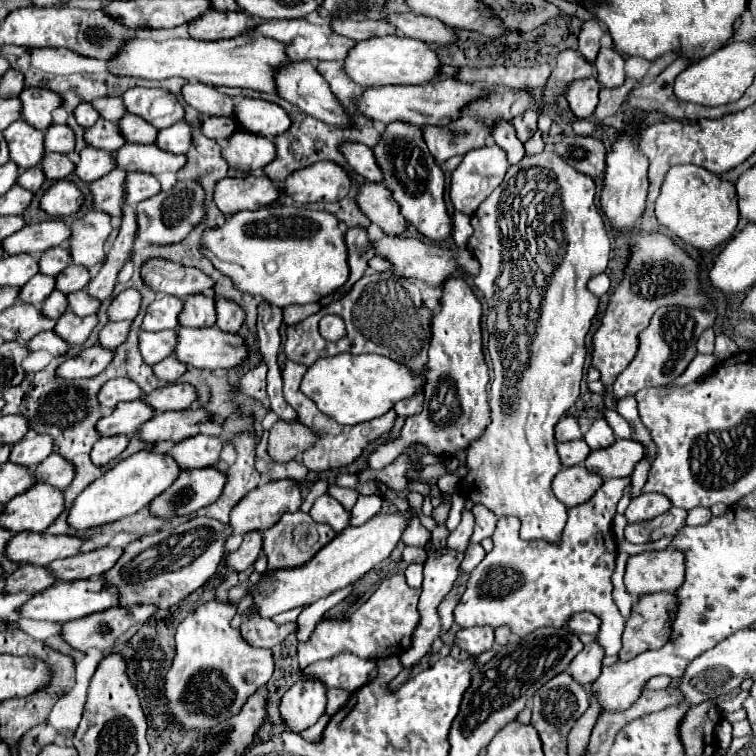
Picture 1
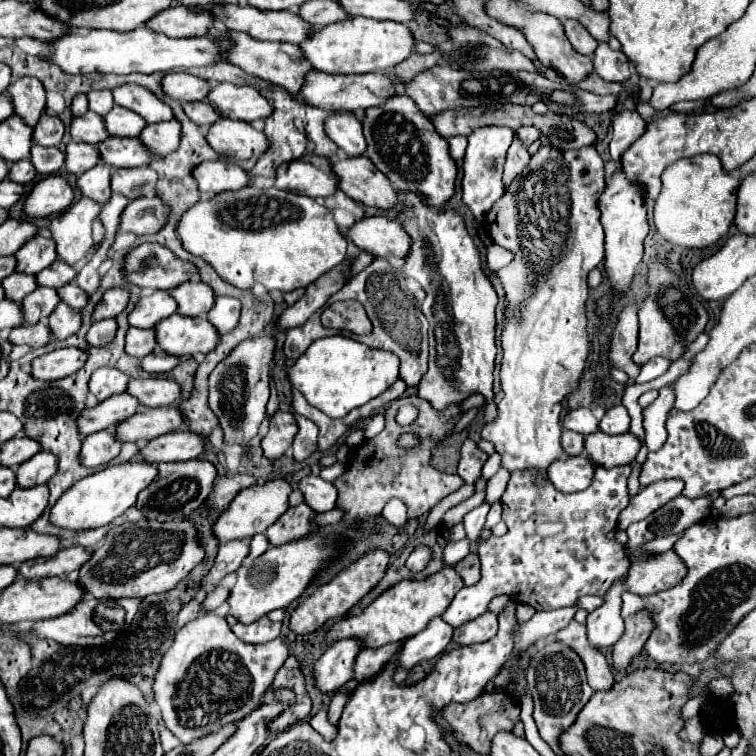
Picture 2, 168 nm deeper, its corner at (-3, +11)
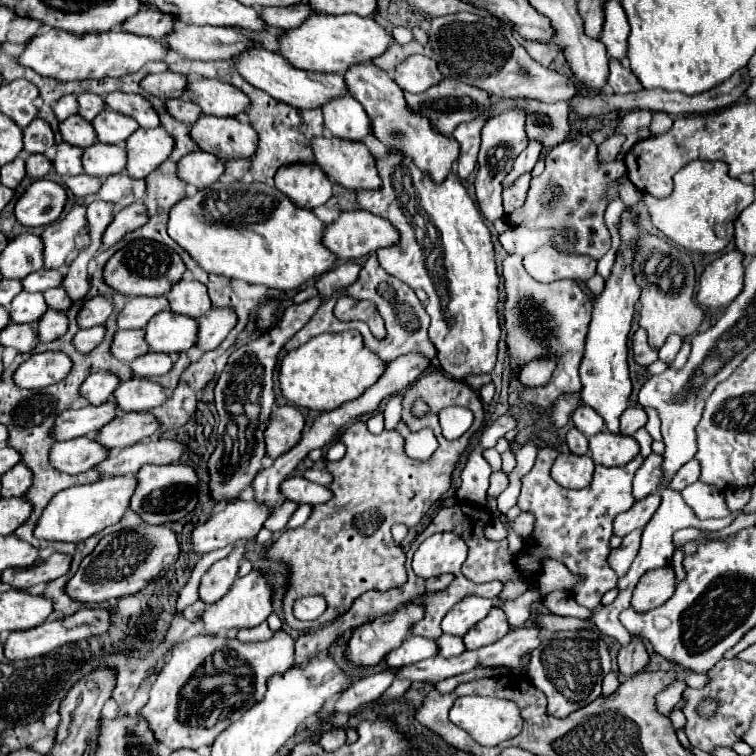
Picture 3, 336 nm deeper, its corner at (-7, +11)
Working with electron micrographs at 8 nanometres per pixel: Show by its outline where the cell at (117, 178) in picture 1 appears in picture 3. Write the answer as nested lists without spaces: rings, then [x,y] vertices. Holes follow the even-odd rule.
[[[78,174],[78,176],[72,176],[72,178],[66,178],[66,186],[74,192],[76,198],[84,198],[84,196],[98,192],[98,188],[102,186],[102,178]]]

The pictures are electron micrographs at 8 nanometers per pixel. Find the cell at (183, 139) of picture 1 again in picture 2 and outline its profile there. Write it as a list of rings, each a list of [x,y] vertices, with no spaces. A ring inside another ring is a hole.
[[[176,120],[170,122],[158,122],[158,124],[148,124],[140,136],[142,144],[150,150],[154,158],[164,158],[166,154],[174,152],[178,148],[180,140],[180,124]]]

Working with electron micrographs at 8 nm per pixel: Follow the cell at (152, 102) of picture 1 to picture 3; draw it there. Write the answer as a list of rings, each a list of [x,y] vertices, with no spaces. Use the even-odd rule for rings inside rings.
[[[110,92],[106,96],[106,106],[120,112],[120,114],[132,116],[140,124],[140,128],[156,128],[156,126],[160,126],[158,124],[158,112],[150,104],[150,100],[140,96],[140,94]]]

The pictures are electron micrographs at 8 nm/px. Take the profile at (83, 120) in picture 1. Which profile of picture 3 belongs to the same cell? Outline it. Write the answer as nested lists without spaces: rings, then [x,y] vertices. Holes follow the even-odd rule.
[[[62,96],[58,100],[58,104],[54,106],[54,112],[56,112],[58,120],[66,120],[66,118],[78,114],[78,98],[76,96]]]

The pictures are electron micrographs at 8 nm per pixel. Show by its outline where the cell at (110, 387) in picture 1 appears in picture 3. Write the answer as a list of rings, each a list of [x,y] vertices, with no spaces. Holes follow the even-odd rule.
[[[96,372],[84,380],[84,384],[80,386],[80,396],[84,396],[90,404],[98,406],[112,398],[118,384],[120,380],[112,372]]]

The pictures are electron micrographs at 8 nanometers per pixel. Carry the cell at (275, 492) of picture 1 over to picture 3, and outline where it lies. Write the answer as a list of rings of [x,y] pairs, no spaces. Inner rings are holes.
[[[234,500],[216,512],[206,524],[200,524],[192,532],[194,550],[206,554],[216,548],[226,548],[238,540],[254,540],[272,510],[256,500]]]

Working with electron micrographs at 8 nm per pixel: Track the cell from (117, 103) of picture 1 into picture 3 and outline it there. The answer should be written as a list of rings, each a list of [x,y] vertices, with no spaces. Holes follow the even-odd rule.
[[[84,92],[78,96],[78,114],[84,116],[86,120],[94,120],[94,116],[98,116],[98,112],[102,112],[104,108],[106,108],[104,96],[92,92]]]

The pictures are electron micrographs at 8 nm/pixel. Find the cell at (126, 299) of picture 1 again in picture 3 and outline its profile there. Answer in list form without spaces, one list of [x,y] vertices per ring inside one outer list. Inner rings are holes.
[[[94,296],[88,298],[78,314],[78,324],[80,328],[92,328],[92,326],[100,326],[108,320],[108,316],[112,314],[114,304],[112,300],[104,298],[104,296]]]

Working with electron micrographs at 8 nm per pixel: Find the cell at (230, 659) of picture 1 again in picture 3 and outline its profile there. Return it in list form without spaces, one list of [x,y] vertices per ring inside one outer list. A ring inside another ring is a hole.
[[[284,630],[276,632],[270,640],[262,644],[246,644],[238,638],[228,636],[194,636],[174,646],[162,672],[152,682],[150,700],[142,708],[142,716],[154,730],[156,740],[164,742],[172,750],[210,746],[222,730],[226,730],[232,722],[240,720],[244,712],[248,712],[254,704],[258,704],[258,700],[262,700],[262,696],[266,694],[266,680],[278,672],[286,672],[292,664],[294,640]]]

